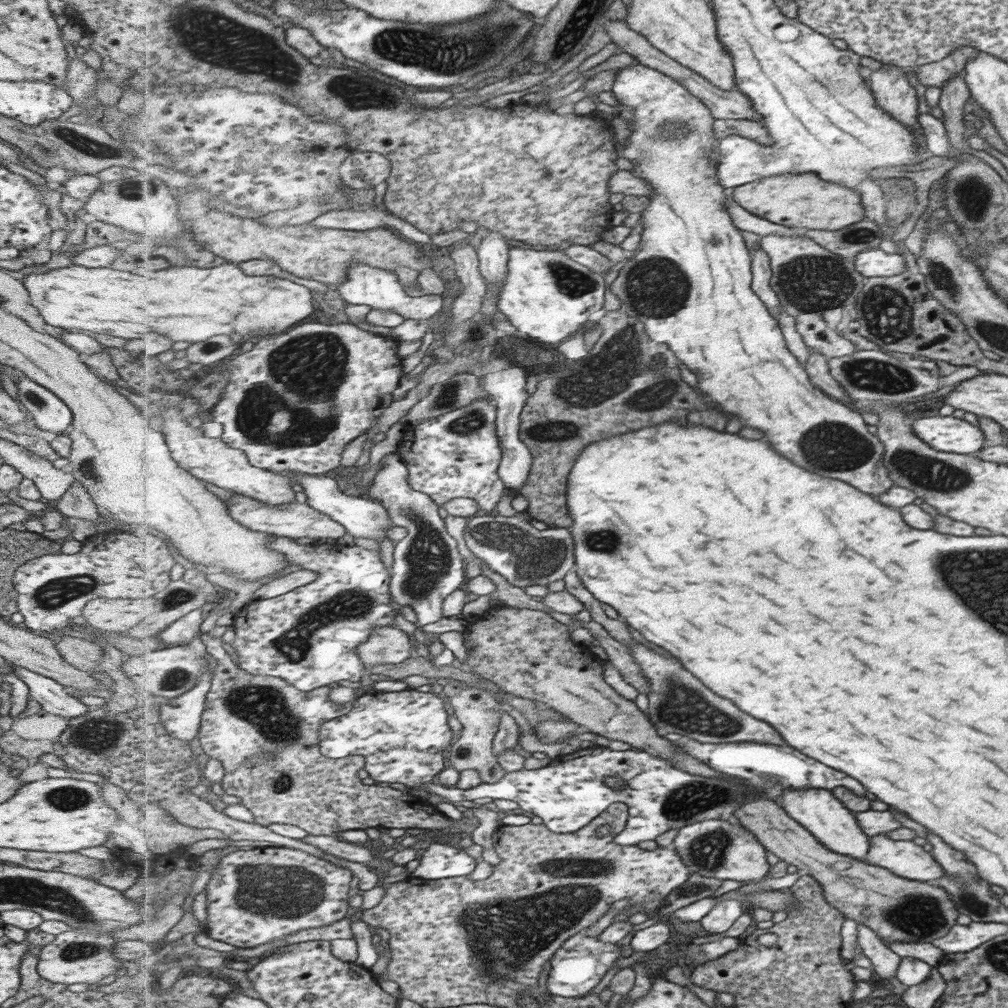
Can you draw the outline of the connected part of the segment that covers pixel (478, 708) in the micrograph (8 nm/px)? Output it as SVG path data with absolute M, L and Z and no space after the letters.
M447 680L443 695L449 700L451 711L462 725L461 737L450 750L450 766L457 770L479 769L484 783L495 784L508 772L501 766L498 757L493 754L493 738L499 732L501 724L501 703L495 700L491 691L481 687L472 687L460 680Z

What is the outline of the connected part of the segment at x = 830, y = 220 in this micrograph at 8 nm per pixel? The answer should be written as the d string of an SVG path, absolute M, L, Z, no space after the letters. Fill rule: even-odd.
M813 172L799 175L777 175L762 178L730 191L743 208L775 224L797 229L839 230L865 219L863 206L853 189L821 182Z

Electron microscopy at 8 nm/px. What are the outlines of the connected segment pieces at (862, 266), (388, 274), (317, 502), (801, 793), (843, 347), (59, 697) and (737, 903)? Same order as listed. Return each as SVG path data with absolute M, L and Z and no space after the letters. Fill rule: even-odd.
M878 247L858 252L854 256L853 264L855 270L866 279L893 276L906 268L901 255L885 253Z
M353 263L348 268L346 281L339 286L341 296L349 304L365 304L371 310L383 310L395 313L405 320L429 320L435 317L443 308L443 296L427 295L418 300L408 296L406 288L399 282L399 276L393 271L380 269L365 263Z
M292 473L294 482L304 488L307 502L318 512L331 516L339 522L353 538L365 538L375 540L377 543L386 538L387 530L393 528L395 523L389 517L387 509L380 501L373 500L367 495L356 496L353 493L342 490L341 480L333 480L325 475L308 475L303 473Z
M821 788L789 789L783 792L782 806L805 830L810 831L820 843L835 854L843 854L858 861L867 860L870 850L869 836L858 825L854 813L847 810L829 791Z
M807 312L795 317L796 330L803 337L804 345L826 358L848 355L855 345L843 339L836 329L829 328L817 312Z
M11 665L12 673L27 685L29 698L40 704L41 712L73 718L81 716L88 709L77 697L69 696L63 686L54 680L26 668Z
M724 898L717 906L699 920L702 928L711 934L723 934L727 932L737 920L739 916L743 916L743 904L741 900L734 898Z

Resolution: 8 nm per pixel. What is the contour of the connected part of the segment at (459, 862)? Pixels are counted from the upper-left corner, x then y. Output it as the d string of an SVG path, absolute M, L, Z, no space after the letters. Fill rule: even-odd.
M432 843L422 854L419 866L411 876L425 880L462 877L471 874L477 860L463 849L443 843Z

